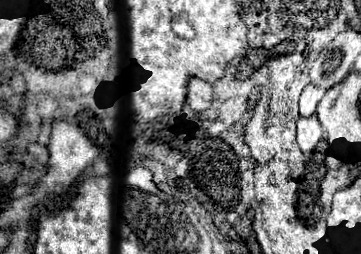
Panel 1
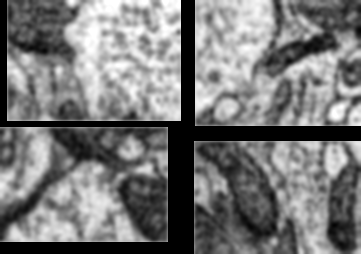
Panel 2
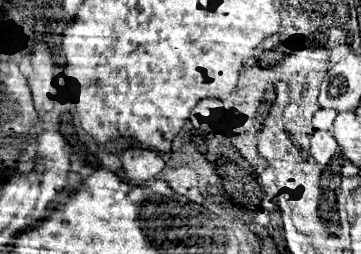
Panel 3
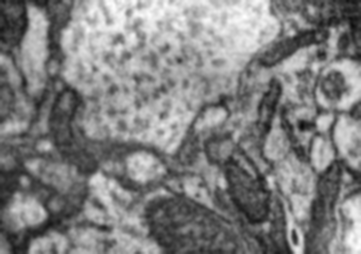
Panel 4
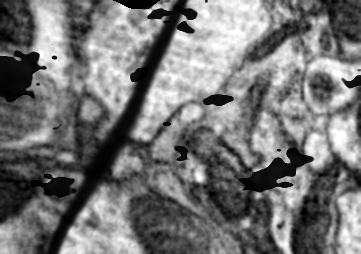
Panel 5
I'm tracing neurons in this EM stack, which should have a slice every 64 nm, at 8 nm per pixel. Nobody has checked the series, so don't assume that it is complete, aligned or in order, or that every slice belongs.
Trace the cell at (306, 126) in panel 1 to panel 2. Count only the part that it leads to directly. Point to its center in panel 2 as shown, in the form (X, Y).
(336, 157)

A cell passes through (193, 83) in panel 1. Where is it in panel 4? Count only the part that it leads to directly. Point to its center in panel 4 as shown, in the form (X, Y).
(211, 117)

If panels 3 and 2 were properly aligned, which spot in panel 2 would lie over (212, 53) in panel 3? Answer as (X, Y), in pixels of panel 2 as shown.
(227, 57)

